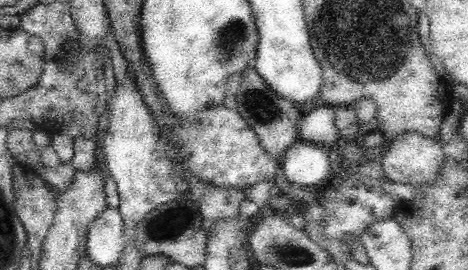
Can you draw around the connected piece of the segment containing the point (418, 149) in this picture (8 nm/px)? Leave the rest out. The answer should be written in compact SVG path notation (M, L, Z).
M402 132L387 146L386 152L381 154L379 161L384 172L384 179L402 184L422 184L432 182L440 168L445 163L445 154L442 148L442 141L439 138L422 136L419 132Z

